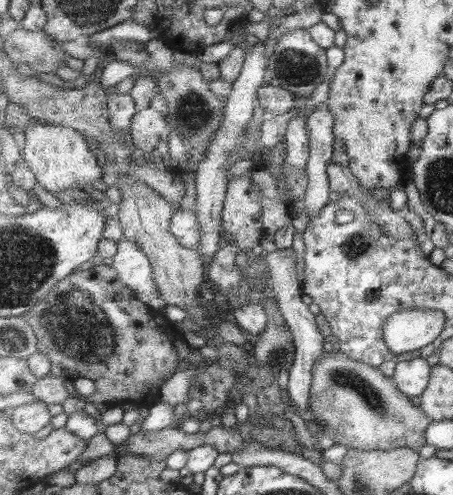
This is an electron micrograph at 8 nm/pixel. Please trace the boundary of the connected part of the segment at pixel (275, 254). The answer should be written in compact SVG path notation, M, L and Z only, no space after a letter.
M294 247L288 249L277 249L266 255L265 258L271 279L271 289L276 295L276 301L279 308L286 318L287 324L291 327L292 333L295 337L295 346L297 352L295 355L295 362L292 369L289 371L288 377L288 392L291 396L292 402L295 404L294 411L304 419L313 418L310 411L311 403L311 389L313 388L313 381L315 375L313 369L319 359L325 356L326 349L324 349L324 335L318 329L316 323L316 315L310 311L310 307L302 301L302 281L298 277L298 261L296 261L296 251Z

